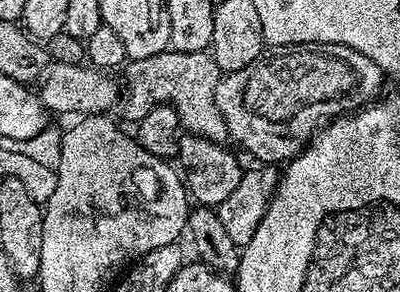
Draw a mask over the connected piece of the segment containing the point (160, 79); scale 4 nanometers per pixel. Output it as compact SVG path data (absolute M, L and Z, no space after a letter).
M167 49L156 53L156 57L144 57L127 62L125 71L124 102L120 111L123 111L131 121L143 119L154 107L168 103L176 109L179 124L189 134L199 135L214 143L227 142L226 122L216 105L216 87L220 72L209 50L184 53Z

